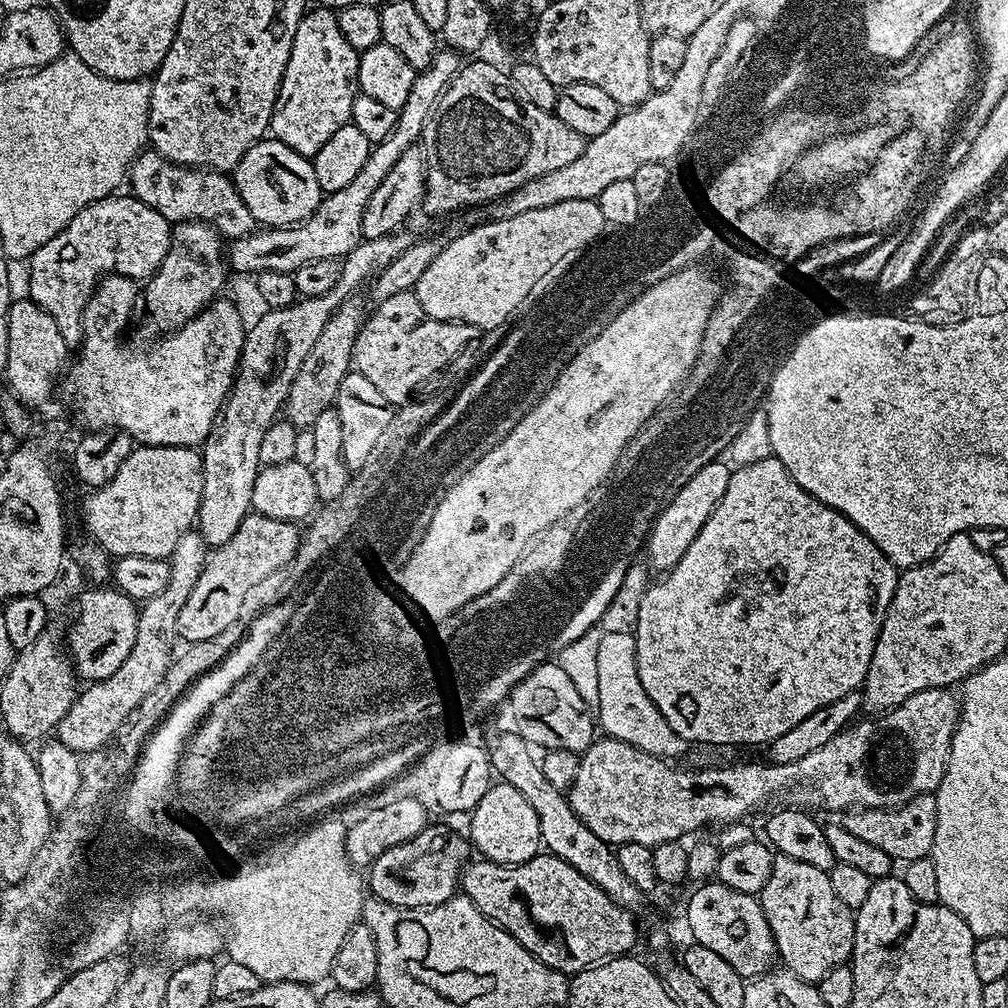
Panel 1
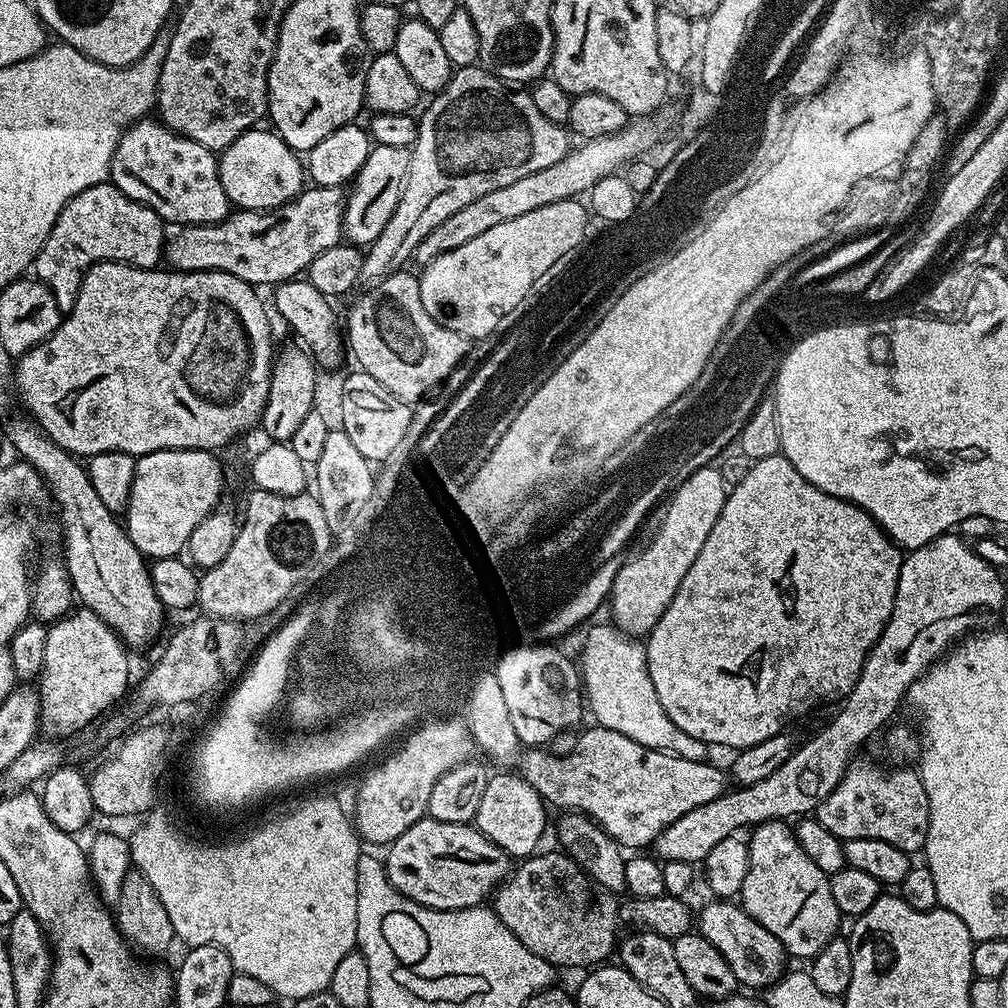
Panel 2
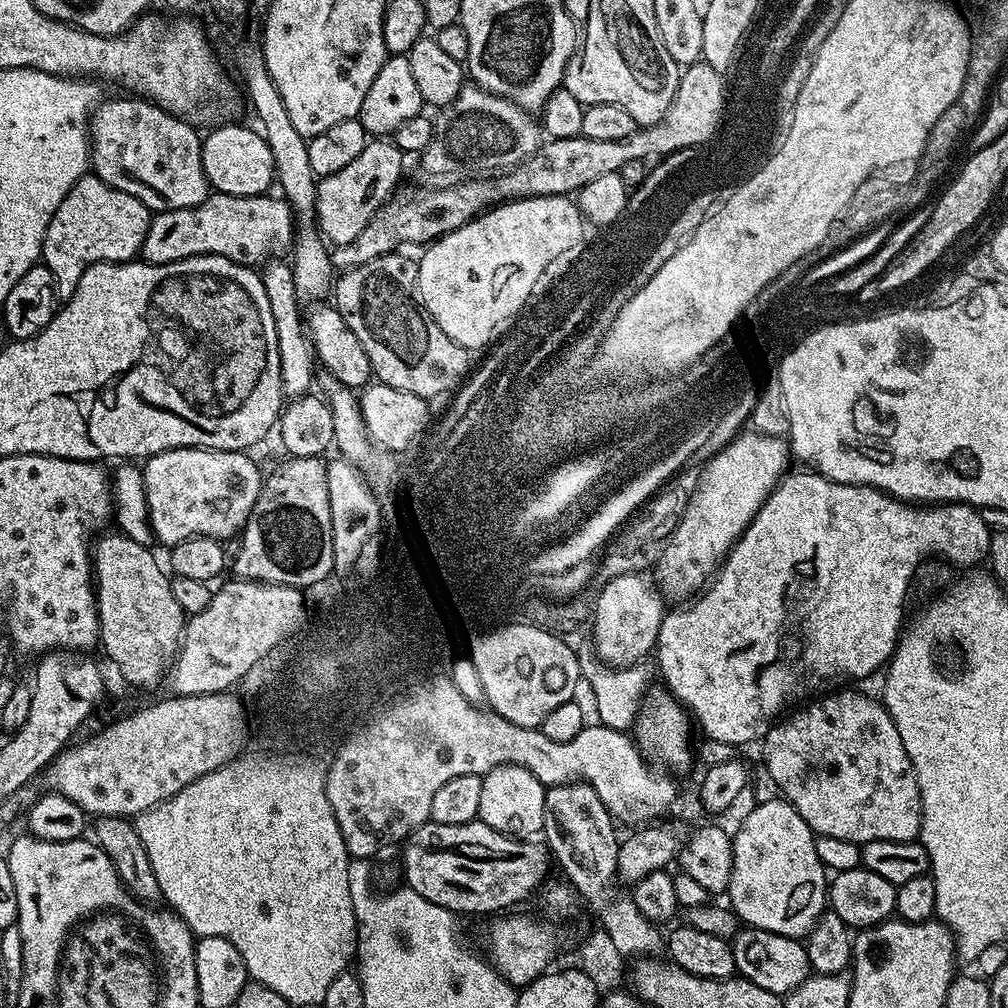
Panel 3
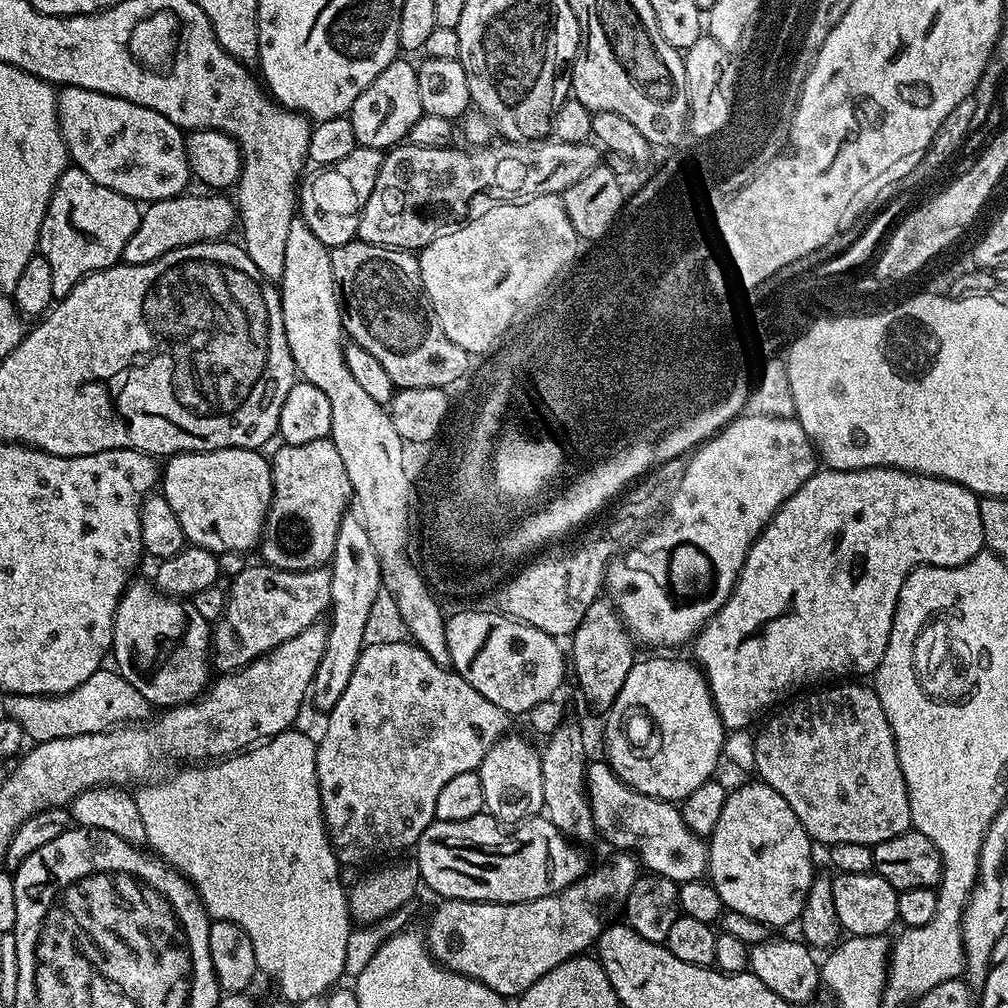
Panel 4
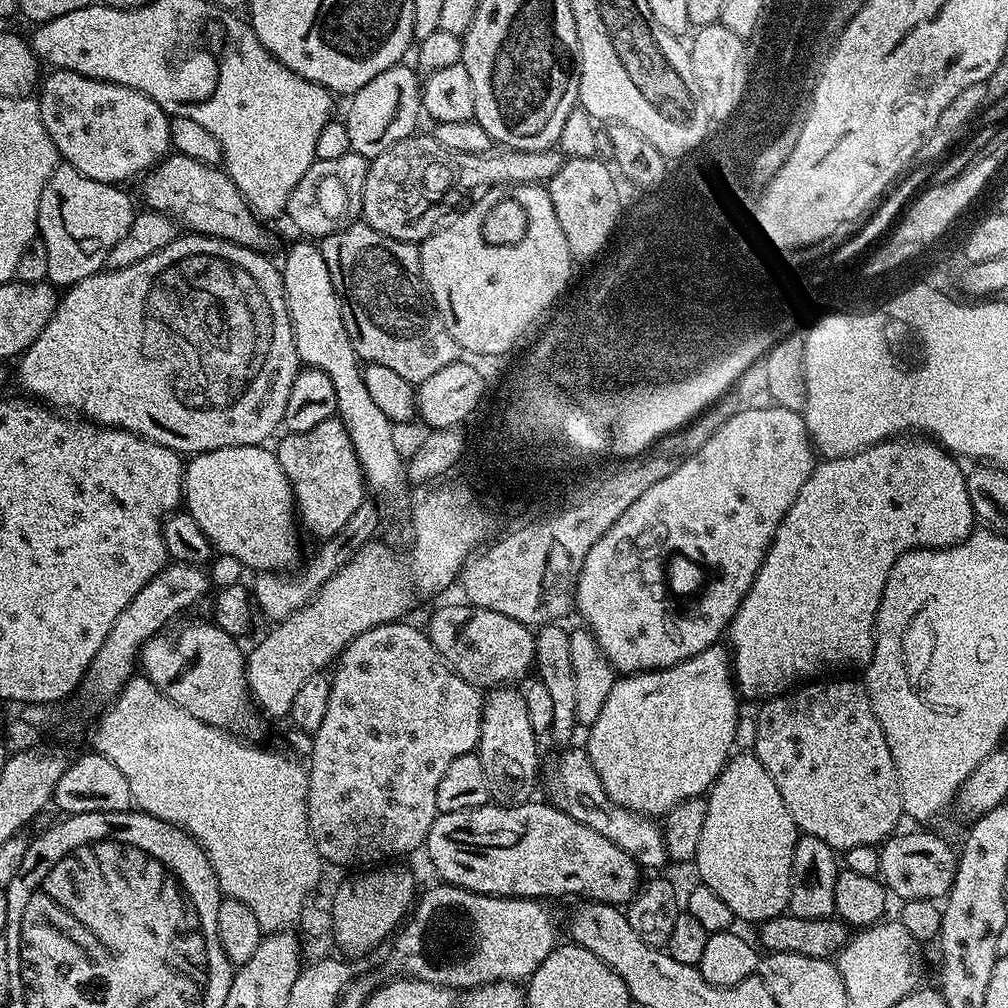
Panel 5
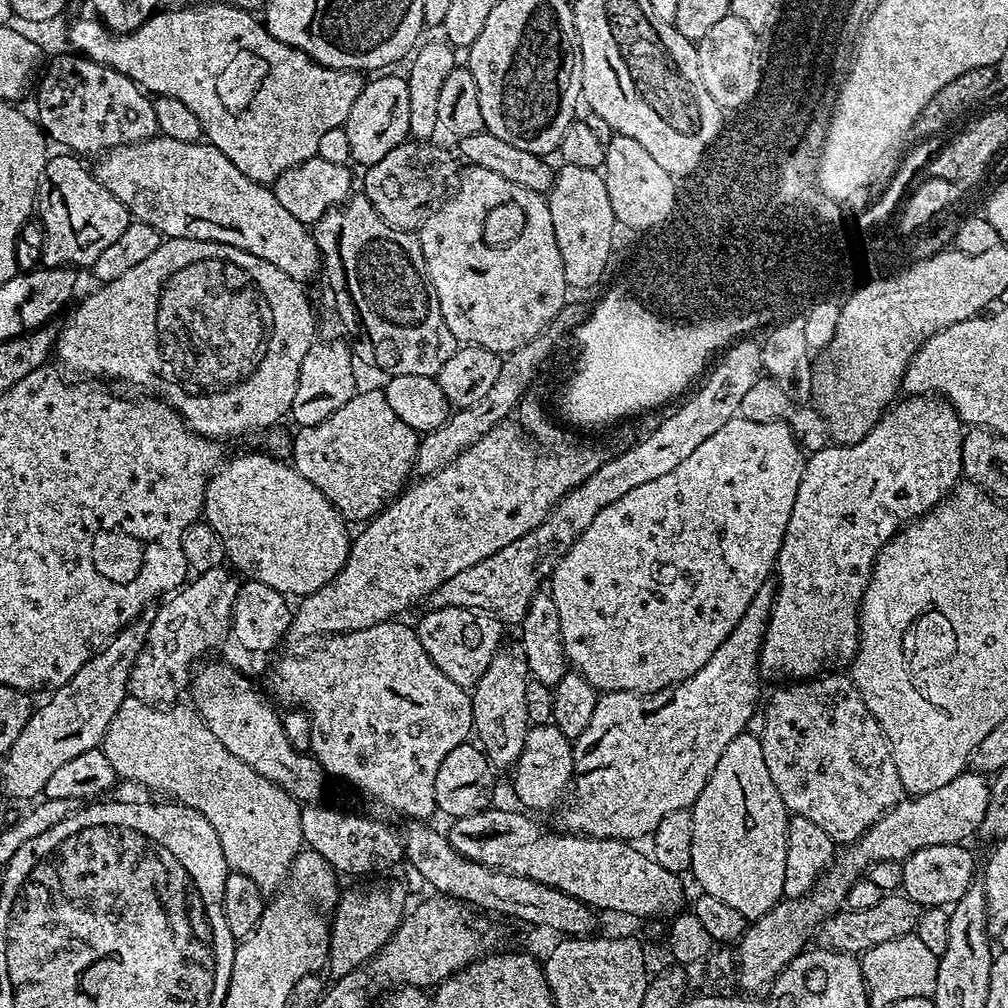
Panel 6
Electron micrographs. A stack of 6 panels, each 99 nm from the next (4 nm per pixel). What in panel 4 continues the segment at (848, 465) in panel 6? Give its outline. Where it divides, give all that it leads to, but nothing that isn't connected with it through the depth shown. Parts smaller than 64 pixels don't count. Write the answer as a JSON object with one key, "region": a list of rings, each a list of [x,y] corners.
{"region":[[[824,466],[816,471],[772,515],[770,523],[761,530],[760,536],[749,548],[730,598],[705,622],[704,627],[694,637],[695,663],[708,680],[712,701],[725,729],[747,729],[751,720],[758,719],[760,715],[763,717],[769,709],[779,705],[791,688],[800,688],[803,684],[816,686],[821,682],[836,682],[841,678],[871,677],[882,662],[882,654],[886,654],[886,642],[890,642],[890,626],[894,622],[894,614],[900,601],[902,582],[906,582],[908,575],[916,568],[923,568],[925,564],[935,568],[957,568],[985,551],[980,501],[981,497],[966,486],[945,480],[942,476],[923,476],[921,472],[904,472],[900,468],[859,468],[853,472],[838,472],[834,468]]]}

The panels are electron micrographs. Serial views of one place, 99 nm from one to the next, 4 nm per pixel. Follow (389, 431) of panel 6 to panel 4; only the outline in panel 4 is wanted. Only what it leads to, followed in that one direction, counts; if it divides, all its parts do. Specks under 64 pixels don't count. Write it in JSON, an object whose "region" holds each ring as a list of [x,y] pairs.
{"region":[[[331,438],[301,444],[281,443],[279,447],[280,449],[270,456],[272,501],[268,507],[268,516],[264,519],[264,535],[258,552],[264,555],[261,556],[263,563],[278,570],[310,571],[312,568],[325,567],[334,554],[339,524],[354,500],[350,478],[346,478],[346,466],[342,466],[338,446],[334,446]]]}

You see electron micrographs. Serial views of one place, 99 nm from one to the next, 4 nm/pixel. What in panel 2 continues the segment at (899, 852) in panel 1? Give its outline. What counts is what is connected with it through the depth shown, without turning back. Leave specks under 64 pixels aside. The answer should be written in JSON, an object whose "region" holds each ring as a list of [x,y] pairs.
{"region":[[[860,759],[848,765],[836,789],[816,808],[814,819],[842,841],[870,838],[890,842],[909,854],[919,853],[930,826],[930,802],[919,771],[912,766],[883,768],[872,760]]]}

